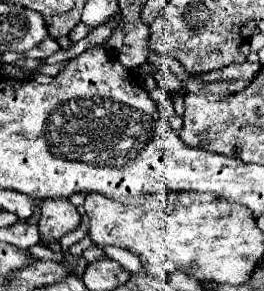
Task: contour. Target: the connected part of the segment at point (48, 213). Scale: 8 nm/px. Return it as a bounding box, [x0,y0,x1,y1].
[38,199,80,245]

